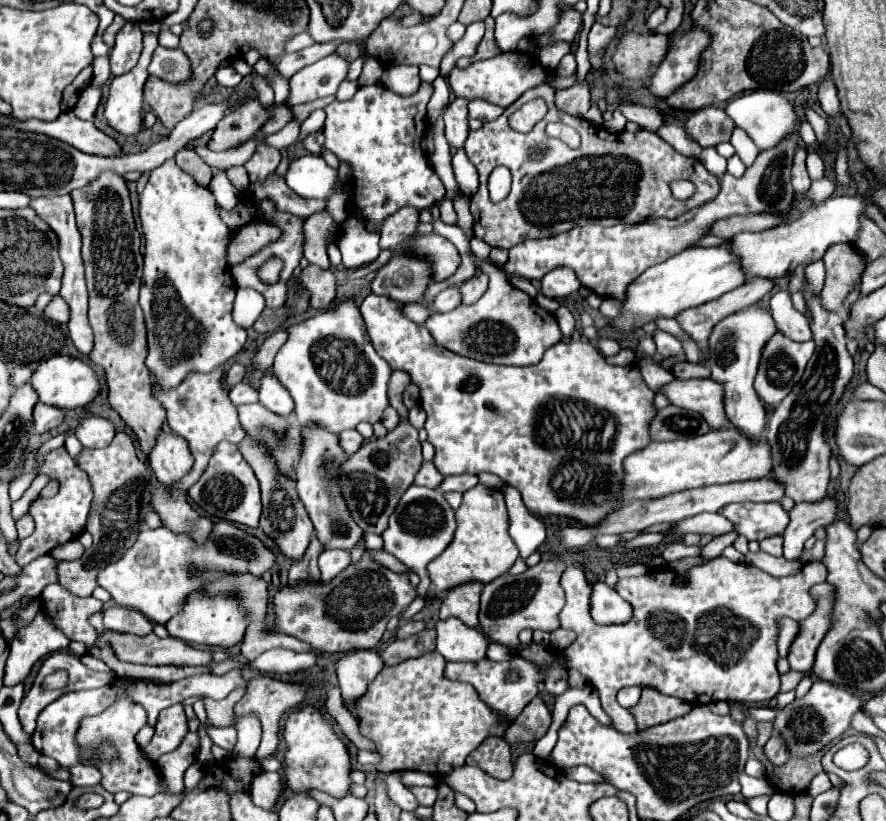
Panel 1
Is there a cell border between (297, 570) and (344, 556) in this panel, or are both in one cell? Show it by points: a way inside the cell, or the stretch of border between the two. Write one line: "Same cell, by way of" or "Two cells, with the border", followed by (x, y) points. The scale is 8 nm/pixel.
Two cells, with the border (320, 581), (321, 571), (319, 568), (318, 561), (319, 556), (322, 554), (322, 551), (325, 551), (325, 549)

